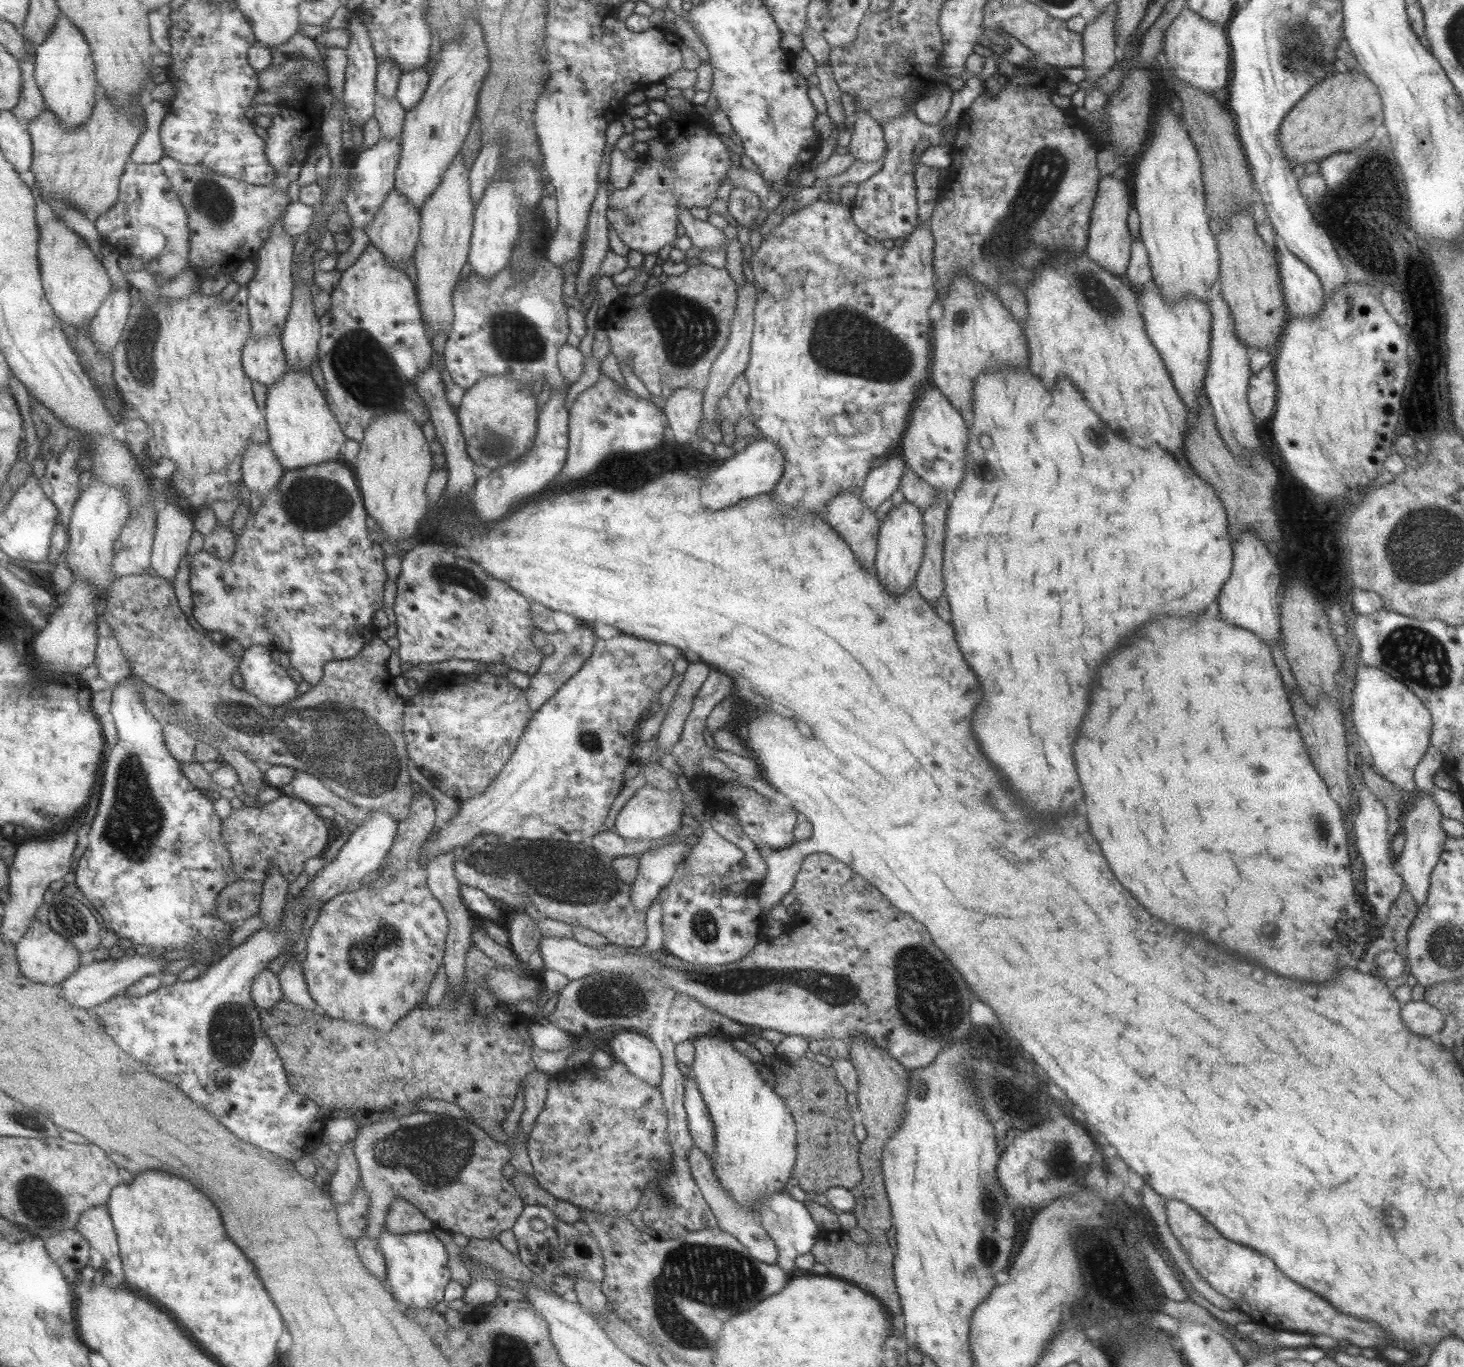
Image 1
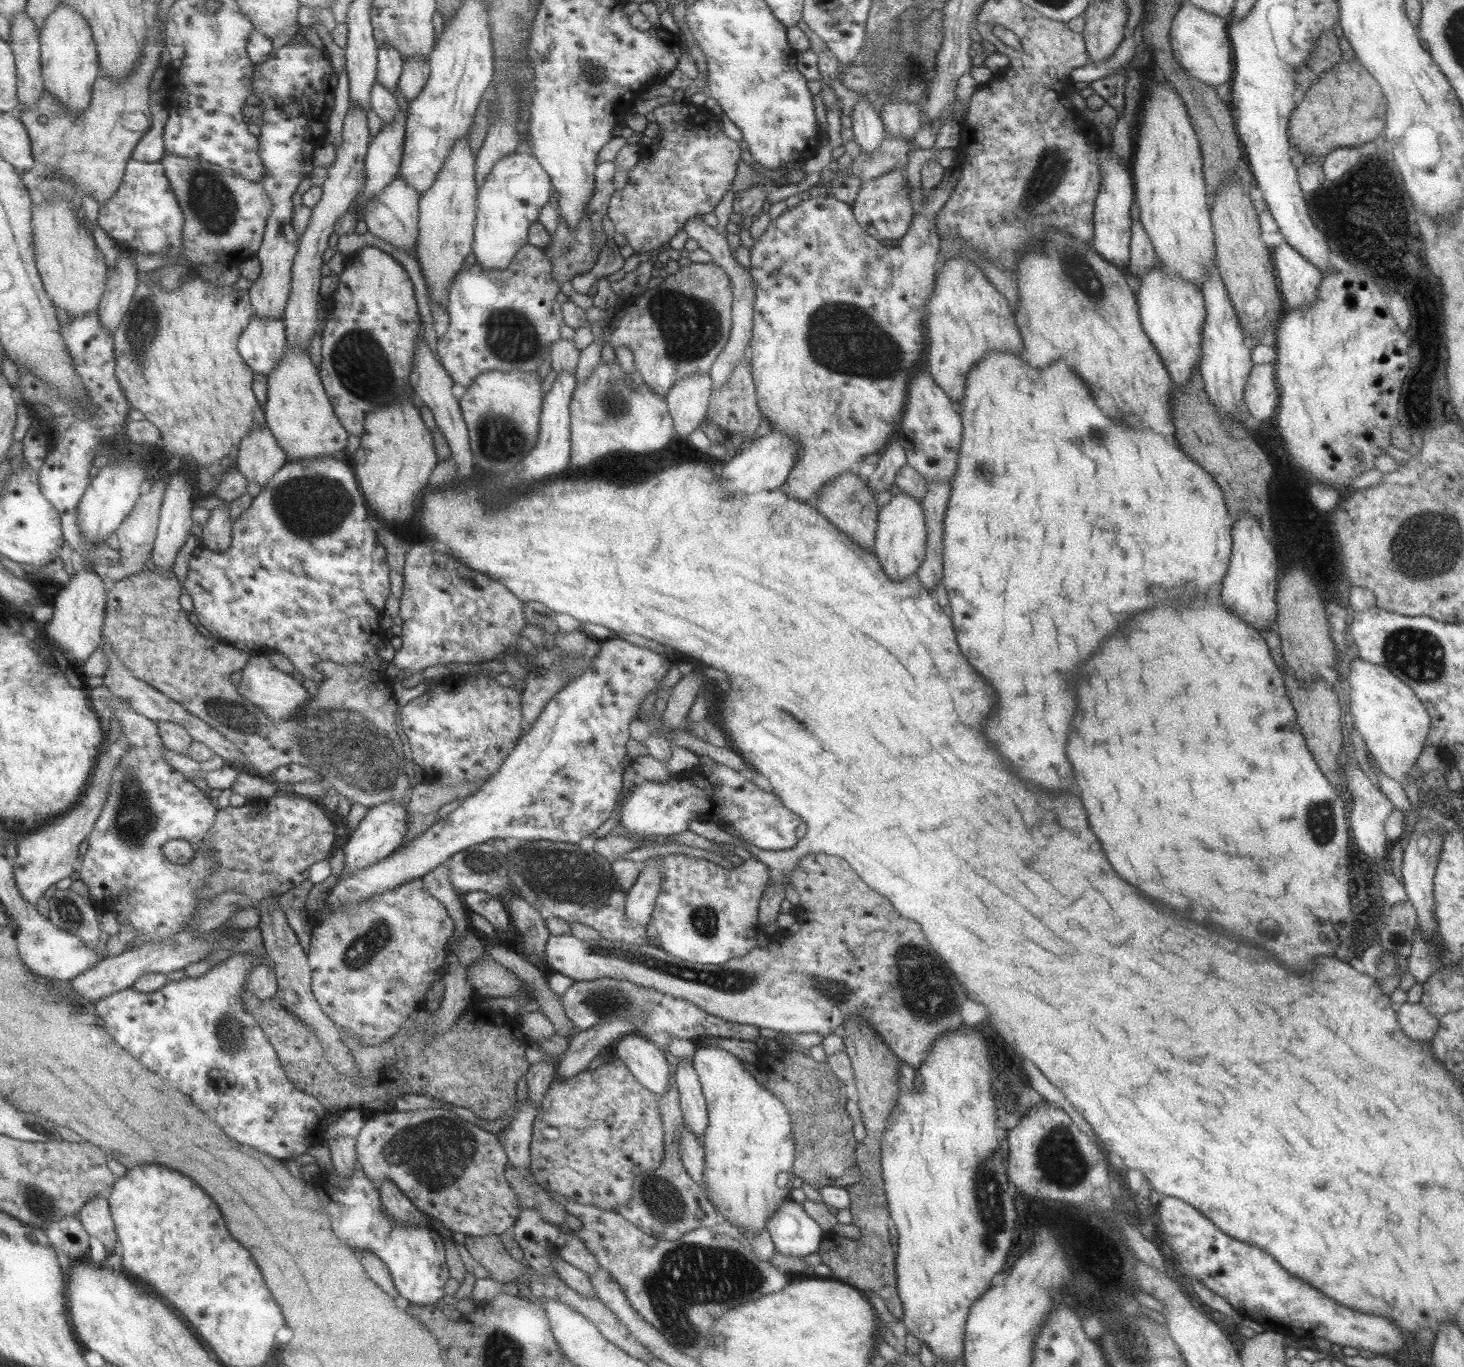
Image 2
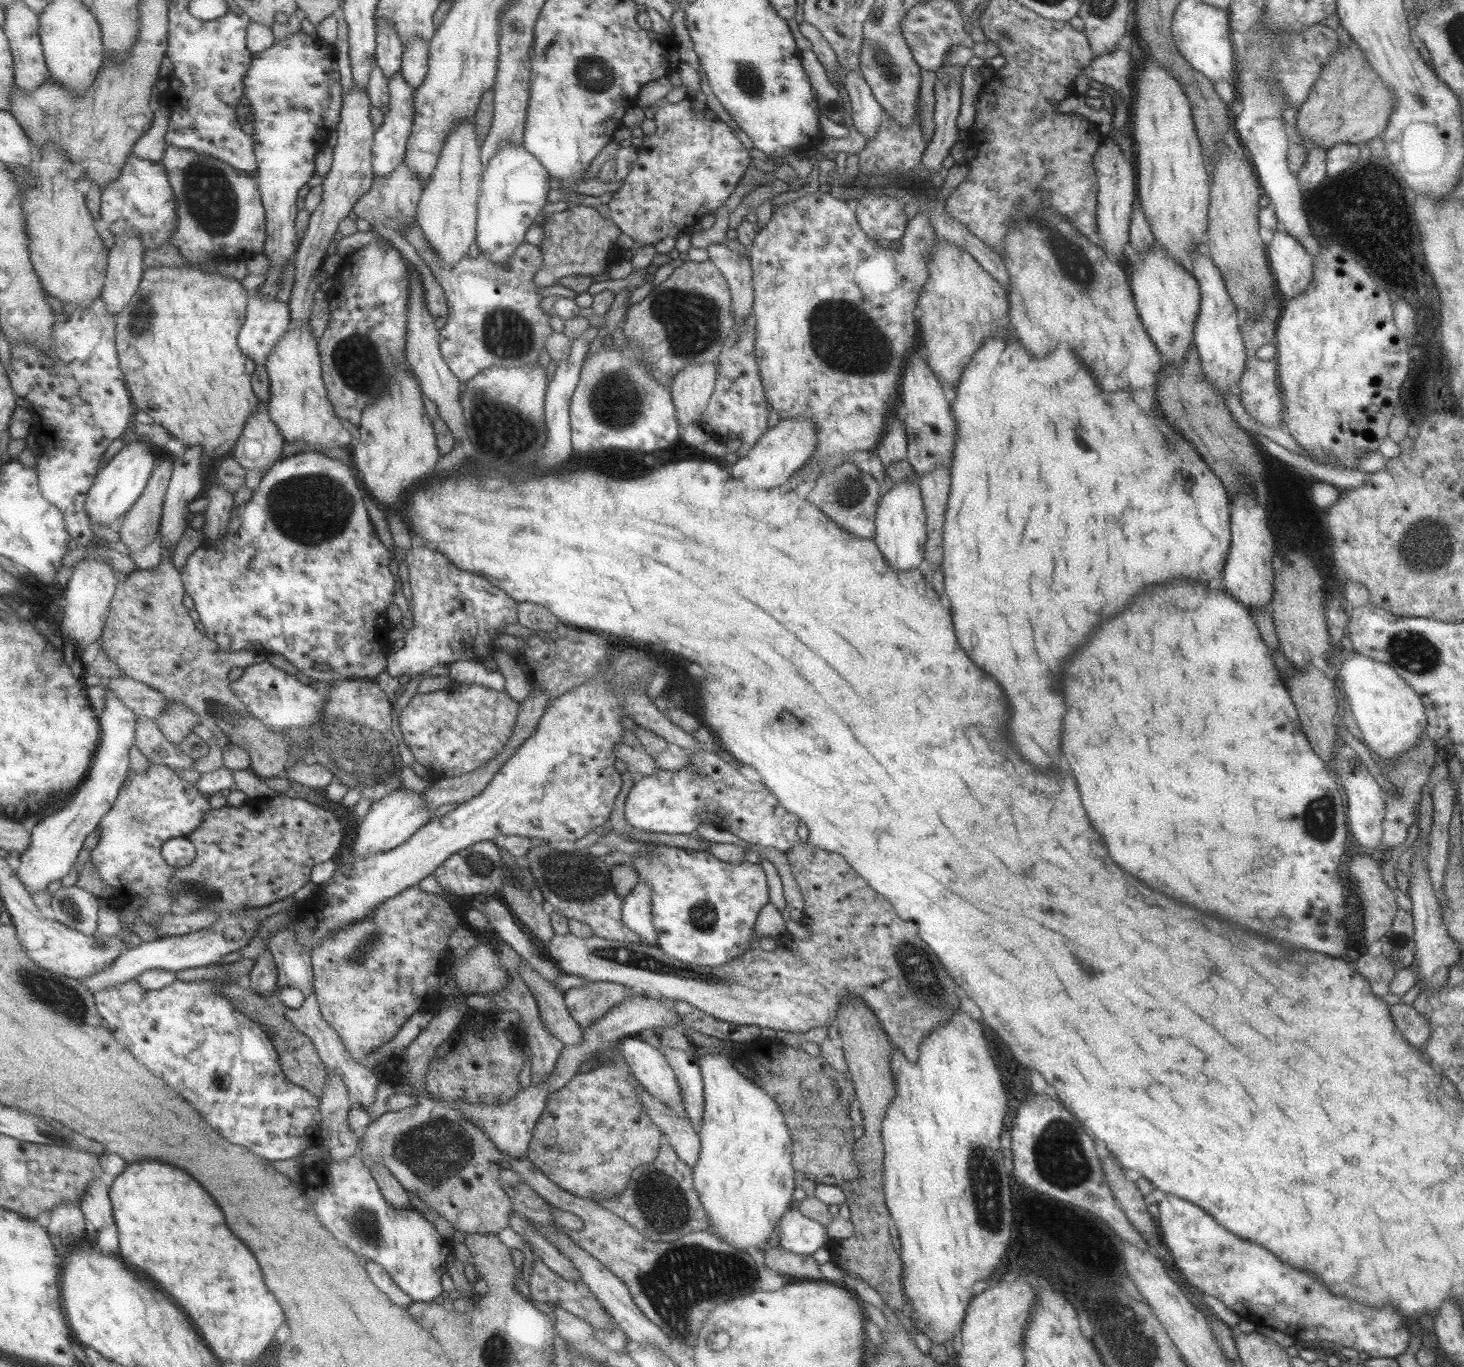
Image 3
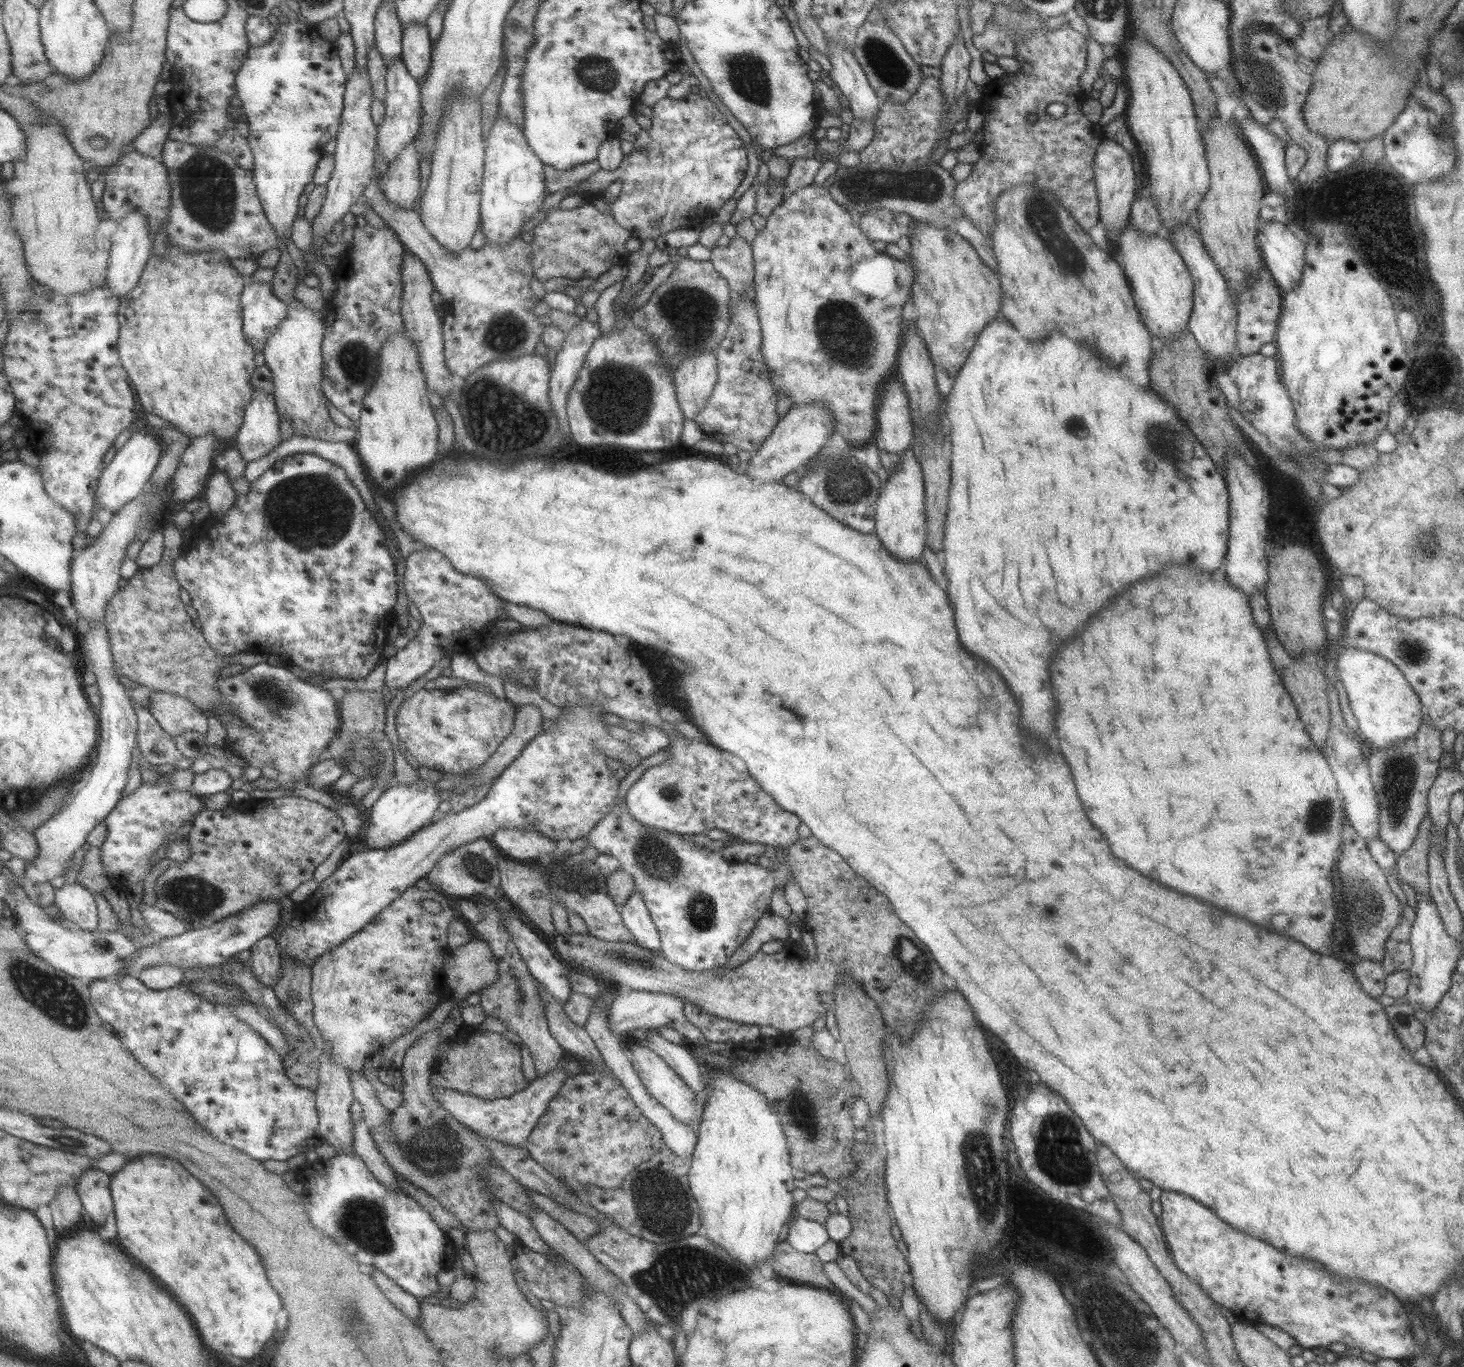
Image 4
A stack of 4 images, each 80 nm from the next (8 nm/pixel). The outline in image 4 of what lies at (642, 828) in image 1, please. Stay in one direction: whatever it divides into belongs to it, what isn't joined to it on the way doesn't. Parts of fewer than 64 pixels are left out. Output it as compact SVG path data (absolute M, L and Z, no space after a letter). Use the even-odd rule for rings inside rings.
M672 736L667 746L671 751L671 759L661 765L645 766L639 778L627 789L624 801L627 812L639 824L653 830L666 830L677 834L701 834L710 828L718 828L732 834L734 838L744 840L745 843L759 843L787 848L797 842L796 828L800 823L799 817L787 812L767 794L757 781L736 772L725 755L717 747L690 740L684 736Z

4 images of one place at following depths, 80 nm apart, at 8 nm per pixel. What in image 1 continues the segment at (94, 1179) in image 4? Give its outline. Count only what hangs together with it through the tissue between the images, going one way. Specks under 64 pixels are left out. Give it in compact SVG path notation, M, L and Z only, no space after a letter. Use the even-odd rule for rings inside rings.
M107 1204L86 1210L76 1228L102 1255L103 1267L109 1264L111 1258L120 1256L118 1231Z

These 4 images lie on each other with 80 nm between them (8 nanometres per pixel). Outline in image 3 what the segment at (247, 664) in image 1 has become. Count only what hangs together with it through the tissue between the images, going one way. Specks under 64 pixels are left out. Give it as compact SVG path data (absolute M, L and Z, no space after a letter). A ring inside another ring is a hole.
M267 659L246 666L243 674L232 682L232 689L247 706L248 713L259 719L270 731L287 733L291 728L307 727L318 723L320 710L327 702L323 692L317 693L316 686L305 686L293 676L273 668Z

